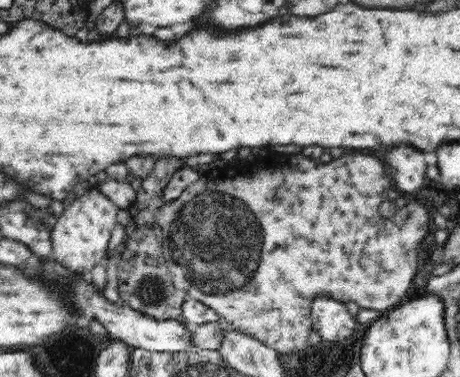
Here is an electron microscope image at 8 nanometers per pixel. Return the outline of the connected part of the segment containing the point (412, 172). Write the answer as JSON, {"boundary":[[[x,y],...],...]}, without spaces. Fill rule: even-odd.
{"boundary":[[[401,146],[387,152],[387,164],[393,172],[393,182],[403,194],[415,194],[425,184],[427,162],[425,156],[409,146]]]}

